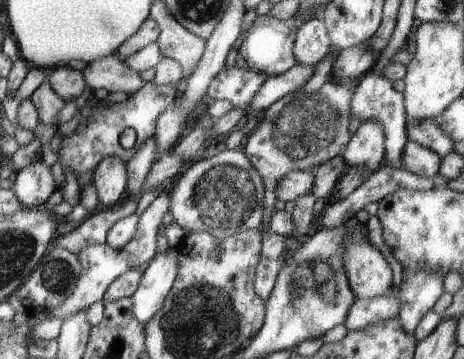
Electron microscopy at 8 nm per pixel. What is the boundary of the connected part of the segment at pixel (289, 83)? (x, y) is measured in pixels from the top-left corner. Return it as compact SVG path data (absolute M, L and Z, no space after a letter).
M296 62L281 74L268 76L252 95L247 109L265 110L283 95L304 85L313 69L314 66L305 66Z

